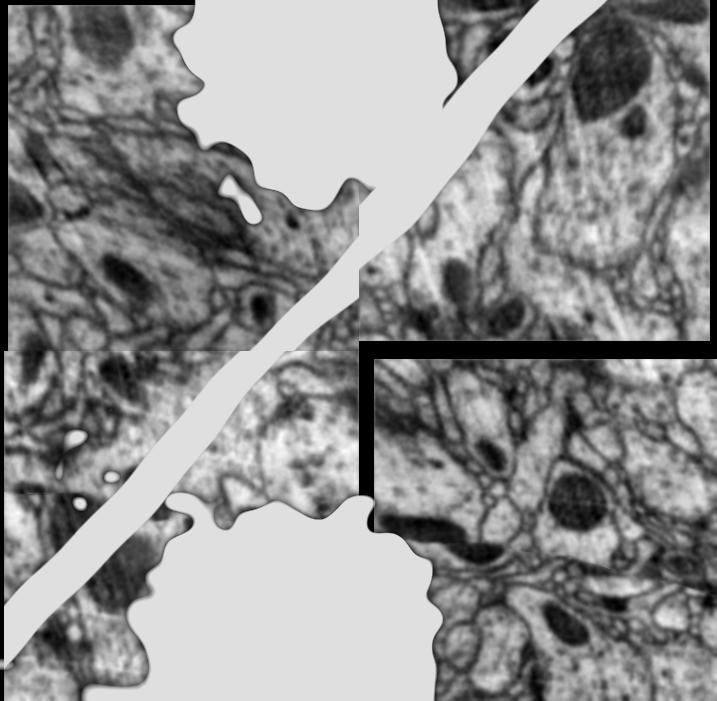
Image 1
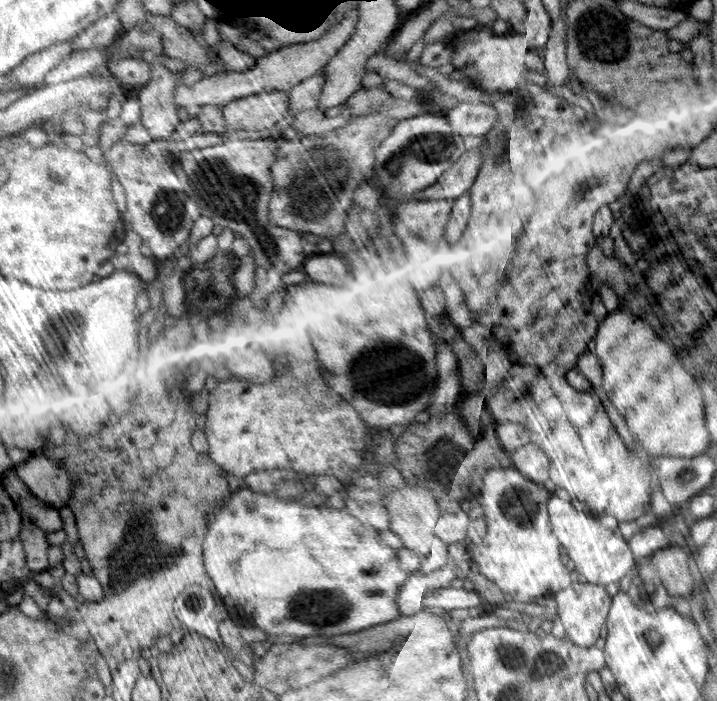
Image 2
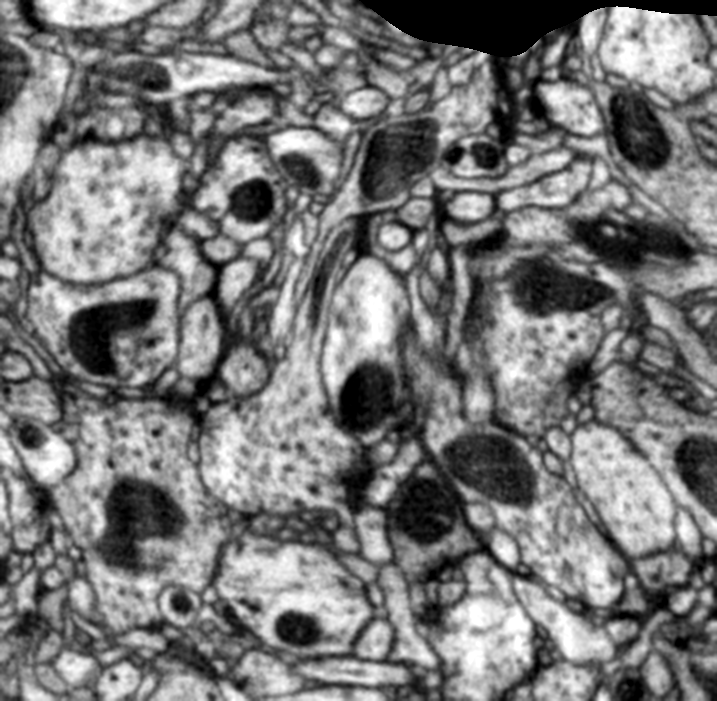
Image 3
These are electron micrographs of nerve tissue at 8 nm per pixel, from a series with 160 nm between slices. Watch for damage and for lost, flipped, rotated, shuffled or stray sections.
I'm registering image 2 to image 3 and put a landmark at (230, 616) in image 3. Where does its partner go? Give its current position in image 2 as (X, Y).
(237, 608)

